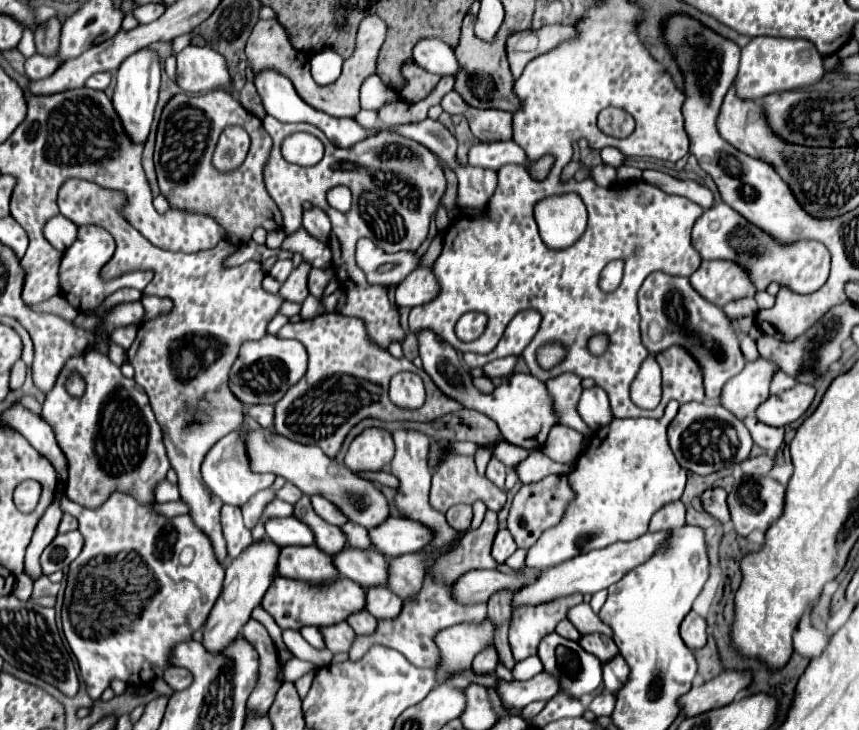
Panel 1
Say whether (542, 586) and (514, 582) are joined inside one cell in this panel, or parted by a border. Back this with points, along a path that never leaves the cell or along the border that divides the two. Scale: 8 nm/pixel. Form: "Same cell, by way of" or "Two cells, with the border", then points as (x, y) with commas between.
Two cells, with the border (512, 592), (517, 592), (517, 589), (521, 589), (521, 587), (524, 587), (525, 585), (527, 585), (527, 583), (534, 581), (537, 578), (538, 572)

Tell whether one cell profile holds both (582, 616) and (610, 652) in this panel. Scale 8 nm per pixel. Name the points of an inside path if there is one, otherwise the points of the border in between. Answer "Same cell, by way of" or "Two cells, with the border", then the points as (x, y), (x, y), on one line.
Two cells, with the border (582, 635), (590, 635), (591, 633), (601, 633), (601, 635), (606, 635), (607, 637), (613, 638)

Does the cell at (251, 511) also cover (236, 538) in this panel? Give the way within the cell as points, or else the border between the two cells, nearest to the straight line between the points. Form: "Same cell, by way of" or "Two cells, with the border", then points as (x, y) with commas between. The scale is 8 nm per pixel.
Two cells, with the border (240, 505), (245, 527), (251, 530)

